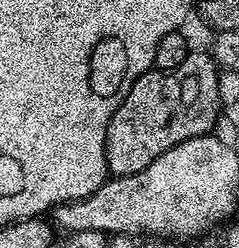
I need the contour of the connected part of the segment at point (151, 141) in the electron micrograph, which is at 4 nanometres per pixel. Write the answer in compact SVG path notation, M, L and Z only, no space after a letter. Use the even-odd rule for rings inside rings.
M189 50L186 61L173 71L149 69L134 81L130 93L118 105L114 117L110 117L106 129L104 152L108 175L123 177L133 175L150 161L154 161L166 149L187 139L209 134L216 118L221 118L219 77L216 60L207 50Z

